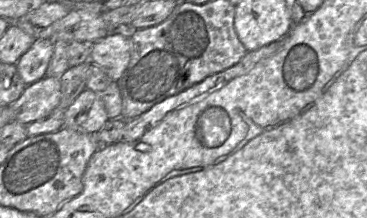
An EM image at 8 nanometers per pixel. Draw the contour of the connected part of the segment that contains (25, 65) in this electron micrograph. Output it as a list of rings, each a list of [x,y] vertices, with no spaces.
[[[36,39],[31,47],[20,57],[16,67],[26,86],[46,76],[53,52],[54,42],[51,39]]]

